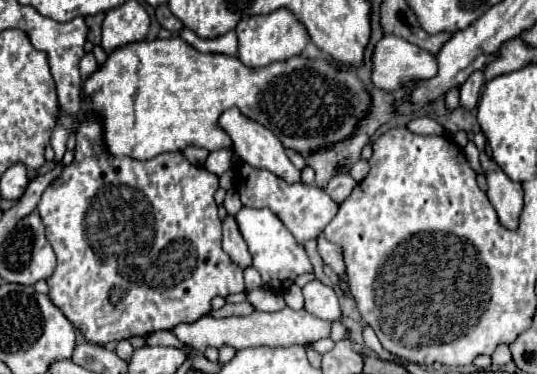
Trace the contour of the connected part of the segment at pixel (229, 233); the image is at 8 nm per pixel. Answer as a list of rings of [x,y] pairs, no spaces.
[[[227,216],[227,220],[223,222],[223,250],[243,270],[251,266],[251,254],[247,250],[247,244],[243,242],[243,236],[239,234],[239,228],[233,216]]]

